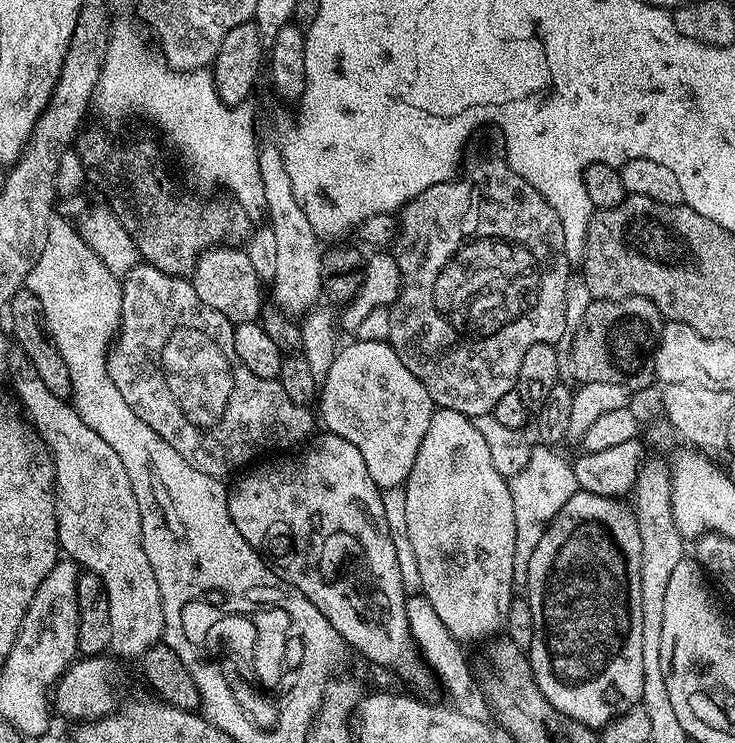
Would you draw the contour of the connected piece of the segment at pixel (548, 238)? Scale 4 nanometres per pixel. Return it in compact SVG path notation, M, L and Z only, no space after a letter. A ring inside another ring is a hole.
M493 134L485 138L484 160L480 156L471 156L467 157L459 178L447 180L438 186L430 186L430 190L422 190L422 194L405 204L398 213L394 255L404 285L400 288L399 298L390 305L387 343L392 345L398 358L402 358L402 366L406 366L406 370L410 370L410 374L414 374L414 378L418 378L418 382L426 386L436 408L458 410L458 414L473 417L489 415L494 406L498 406L498 401L515 389L518 369L522 367L522 354L526 354L530 346L555 344L562 338L563 331L566 330L565 285L570 273L570 253L564 248L562 222L558 222L554 206L550 206L550 202L546 202L546 198L542 198L542 194L538 194L538 190L534 190L534 186L530 186L526 178L522 178L509 166L508 158L504 154L504 141L499 135Z

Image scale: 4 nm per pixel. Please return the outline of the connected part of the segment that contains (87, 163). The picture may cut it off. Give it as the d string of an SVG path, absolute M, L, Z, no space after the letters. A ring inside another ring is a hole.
M85 127L79 133L78 139L75 141L74 150L80 156L80 161L84 166L84 174L89 185L93 184L102 195L105 196L107 207L112 209L112 213L120 219L121 226L124 227L130 239L136 243L137 253L147 263L153 264L158 270L162 270L171 276L191 277L192 271L196 268L196 263L200 261L202 253L208 251L213 246L223 246L225 248L244 248L247 245L248 239L252 237L254 231L253 213L247 212L242 206L242 202L238 202L231 194L216 194L220 196L191 196L188 192L175 192L170 185L164 184L168 180L168 168L164 165L164 156L160 153L160 148L152 140L132 140L129 144L123 144L120 140L111 140L106 133L100 128Z

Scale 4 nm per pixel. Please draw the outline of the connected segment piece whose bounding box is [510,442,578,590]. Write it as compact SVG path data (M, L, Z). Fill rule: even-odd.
M537 443L532 449L526 466L516 476L511 477L510 487L514 498L514 578L513 585L524 590L528 586L528 567L530 556L542 542L542 534L548 529L549 522L566 506L566 502L578 490L572 460L559 456L555 447L544 443Z

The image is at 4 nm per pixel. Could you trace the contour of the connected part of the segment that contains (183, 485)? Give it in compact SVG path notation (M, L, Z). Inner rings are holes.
M60 214L53 215L49 222L49 240L38 262L30 270L26 286L36 295L38 302L42 302L44 322L48 326L48 332L52 335L52 341L58 346L58 354L62 354L62 362L66 362L66 370L70 370L72 383L70 398L76 413L80 415L82 422L86 422L86 426L90 426L90 430L94 430L94 434L101 436L113 448L118 458L122 458L122 466L126 466L126 474L130 474L134 498L138 498L146 558L150 558L150 566L158 578L158 586L162 594L163 643L168 644L170 650L174 650L174 654L182 658L182 662L186 662L186 670L190 670L190 678L194 678L194 686L198 686L198 694L201 695L202 688L208 688L210 684L204 682L204 670L200 670L200 663L195 653L191 652L188 645L181 643L178 612L184 600L192 598L196 590L206 588L208 578L228 576L228 580L234 582L234 586L248 588L250 594L246 594L246 600L260 602L260 604L252 604L228 612L230 618L244 620L250 626L254 626L258 632L280 632L282 626L290 622L290 618L280 616L280 612L285 610L272 610L272 608L280 608L284 604L286 610L290 610L290 616L307 621L308 612L313 611L313 606L305 596L301 596L292 585L284 581L279 572L271 567L259 552L252 549L250 542L246 542L242 534L238 534L238 526L234 526L228 509L228 488L220 485L223 483L219 479L202 478L200 472L194 470L194 466L190 466L190 462L186 462L186 458L182 458L182 454L178 454L174 446L170 446L170 442L166 442L154 430L150 430L150 426L146 426L146 422L142 422L142 418L138 418L138 414L134 414L134 410L126 406L126 398L122 398L118 386L114 386L108 373L108 349L112 347L112 341L116 339L116 333L120 330L121 283L121 277L112 273L106 266L106 262L102 262L102 258L98 258L98 254L90 250L90 246L80 236L79 227L73 221L71 224L70 221L63 220Z

